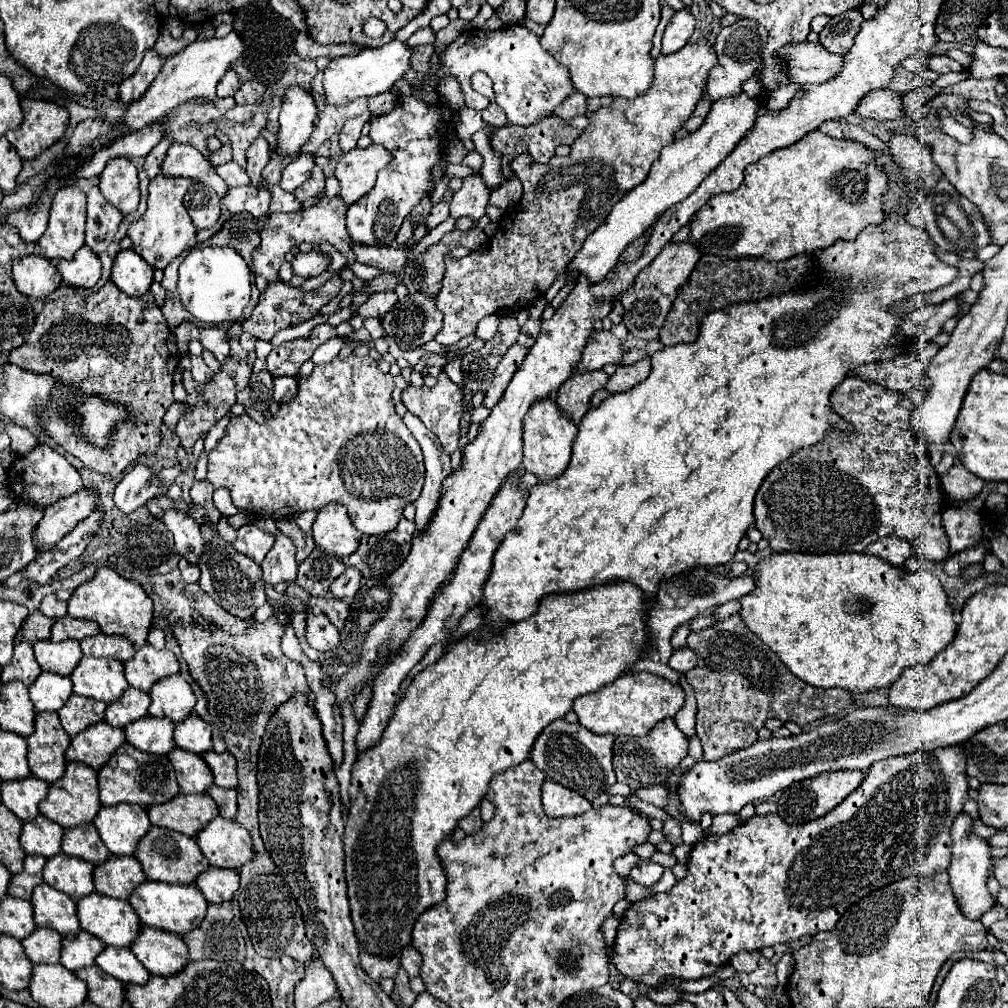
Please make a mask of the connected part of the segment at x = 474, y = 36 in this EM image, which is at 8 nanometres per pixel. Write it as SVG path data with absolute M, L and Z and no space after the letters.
M506 24L494 32L482 28L470 28L462 32L442 52L434 82L438 84L446 76L456 78L462 86L464 104L474 110L484 110L490 100L478 94L470 84L472 74L478 70L490 74L490 78L494 80L494 100L506 112L510 124L536 124L540 118L552 116L554 108L574 92L572 82L568 80L568 70L560 62L556 62L540 46L540 38L526 30L526 26L522 24Z

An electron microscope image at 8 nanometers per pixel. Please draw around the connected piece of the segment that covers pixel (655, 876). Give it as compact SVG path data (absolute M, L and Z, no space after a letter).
M642 860L638 866L632 868L630 878L632 878L634 882L650 888L652 884L656 884L656 882L662 878L662 872L664 872L664 868L662 868L660 864L654 864L654 862L650 862L650 860Z

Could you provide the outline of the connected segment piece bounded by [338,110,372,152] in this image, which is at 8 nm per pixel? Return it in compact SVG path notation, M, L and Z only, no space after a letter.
M366 110L364 114L360 114L360 116L356 116L356 118L350 118L350 120L342 126L338 138L340 138L340 148L342 148L344 152L350 152L350 150L356 148L356 142L358 142L358 138L360 138L360 130L362 130L364 122L366 122L370 116L372 116L372 114Z

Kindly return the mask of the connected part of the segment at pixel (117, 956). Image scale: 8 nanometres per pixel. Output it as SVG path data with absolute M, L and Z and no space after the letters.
M106 946L100 952L100 956L96 956L96 966L124 984L130 984L130 982L144 984L150 978L150 972L142 968L142 964L132 956L130 948Z

